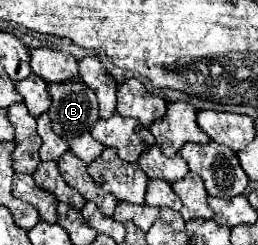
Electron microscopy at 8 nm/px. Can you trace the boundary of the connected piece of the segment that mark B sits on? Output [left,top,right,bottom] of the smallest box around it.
[48,81,102,165]

